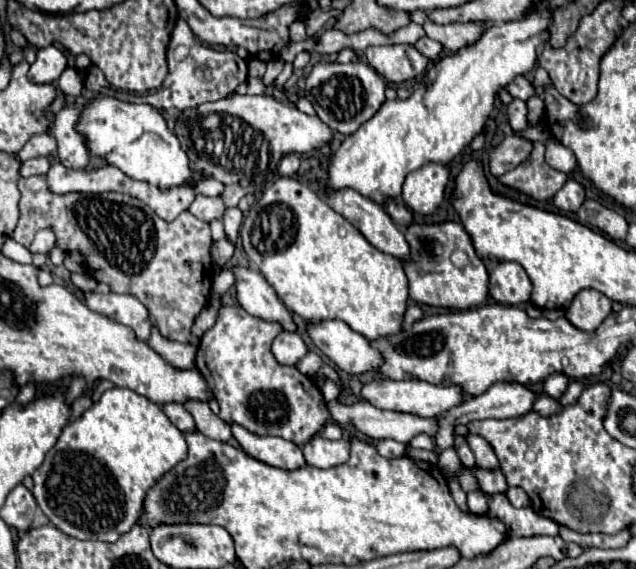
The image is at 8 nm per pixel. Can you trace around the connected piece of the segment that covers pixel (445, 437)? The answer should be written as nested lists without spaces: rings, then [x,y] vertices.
[[[494,383],[494,387],[490,387],[486,393],[478,395],[478,397],[472,397],[464,403],[460,403],[458,407],[446,411],[444,415],[440,415],[440,429],[438,429],[438,449],[446,449],[446,447],[452,447],[452,441],[454,441],[454,435],[452,435],[452,429],[454,425],[466,425],[470,421],[476,421],[476,419],[488,419],[488,417],[494,417],[494,419],[512,419],[512,417],[522,417],[526,415],[528,411],[532,411],[534,407],[534,401],[536,401],[538,393],[534,393],[532,389],[528,387],[522,387],[522,383]]]

